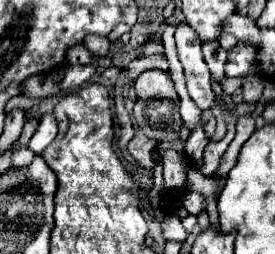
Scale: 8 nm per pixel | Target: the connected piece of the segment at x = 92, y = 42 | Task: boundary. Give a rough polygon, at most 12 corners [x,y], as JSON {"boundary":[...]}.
{"boundary":[[87,36],[85,46],[93,56],[109,54],[111,42],[101,36]]}

